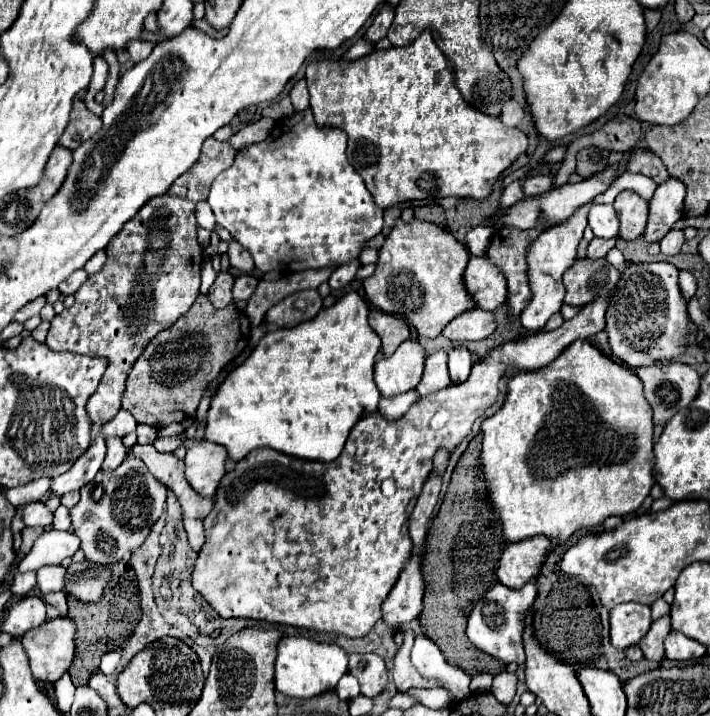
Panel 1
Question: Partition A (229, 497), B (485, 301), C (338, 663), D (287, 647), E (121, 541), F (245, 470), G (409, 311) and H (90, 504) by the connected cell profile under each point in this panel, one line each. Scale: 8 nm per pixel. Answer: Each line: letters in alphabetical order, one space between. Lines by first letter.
A F
B
C D
E H
G

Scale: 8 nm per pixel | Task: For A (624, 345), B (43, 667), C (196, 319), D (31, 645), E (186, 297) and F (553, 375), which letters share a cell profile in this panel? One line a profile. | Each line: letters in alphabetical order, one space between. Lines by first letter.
A
B D
C
E
F

